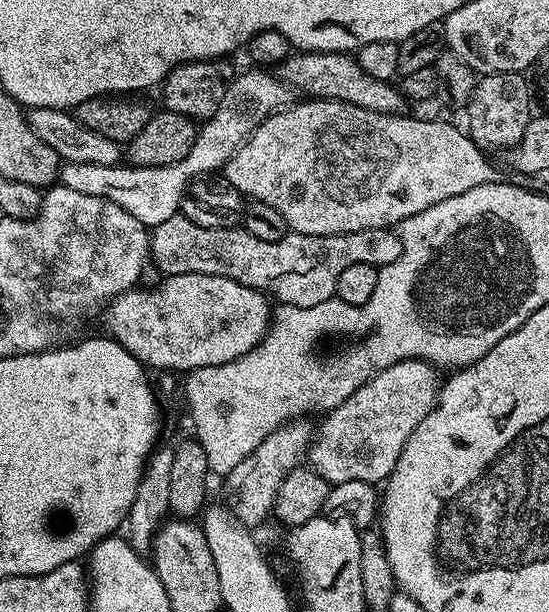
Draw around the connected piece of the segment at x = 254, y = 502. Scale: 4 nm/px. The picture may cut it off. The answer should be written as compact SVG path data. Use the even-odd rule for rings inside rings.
M308 417L293 418L289 422L284 422L251 456L246 456L231 472L224 475L225 498L224 505L229 507L236 518L250 528L257 528L257 525L266 517L267 519L273 513L275 496L279 492L279 484L287 480L287 472L291 472L297 466L306 461L309 444L315 437L315 426Z

